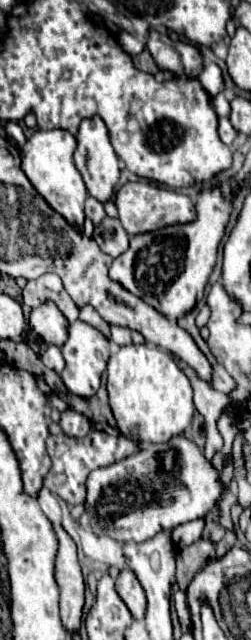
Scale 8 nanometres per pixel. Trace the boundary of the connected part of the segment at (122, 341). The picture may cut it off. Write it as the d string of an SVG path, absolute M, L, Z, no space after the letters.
M112 327L112 331L110 331L110 341L114 343L114 345L118 345L118 347L122 347L122 345L132 345L134 343L134 339L132 339L132 329L126 329L126 327Z

